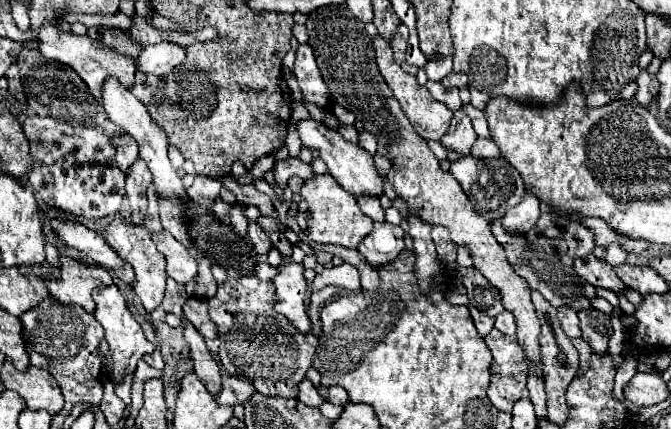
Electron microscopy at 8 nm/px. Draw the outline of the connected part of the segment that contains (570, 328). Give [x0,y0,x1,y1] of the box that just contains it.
[559,307,581,339]

